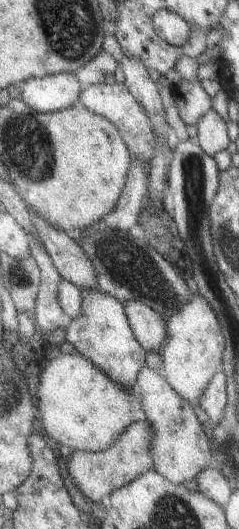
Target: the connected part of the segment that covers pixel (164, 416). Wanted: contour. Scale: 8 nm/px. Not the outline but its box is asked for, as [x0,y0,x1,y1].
[135,366,212,485]

